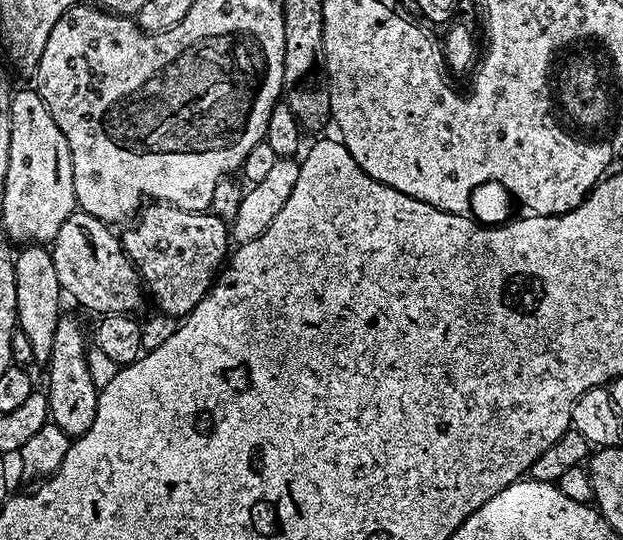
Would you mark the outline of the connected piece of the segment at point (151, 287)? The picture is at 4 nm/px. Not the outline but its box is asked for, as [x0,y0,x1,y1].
[122,202,228,316]

